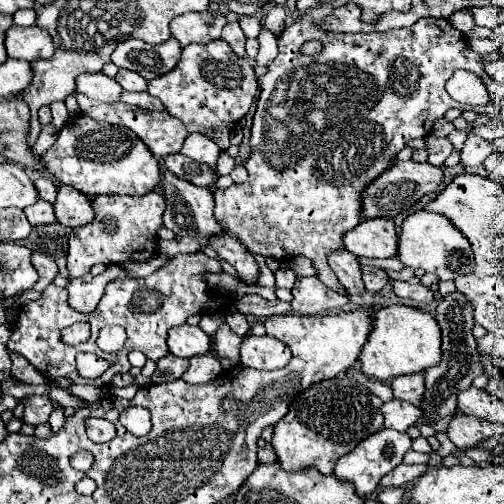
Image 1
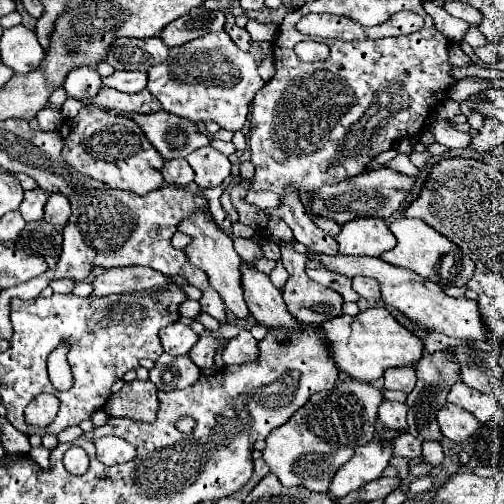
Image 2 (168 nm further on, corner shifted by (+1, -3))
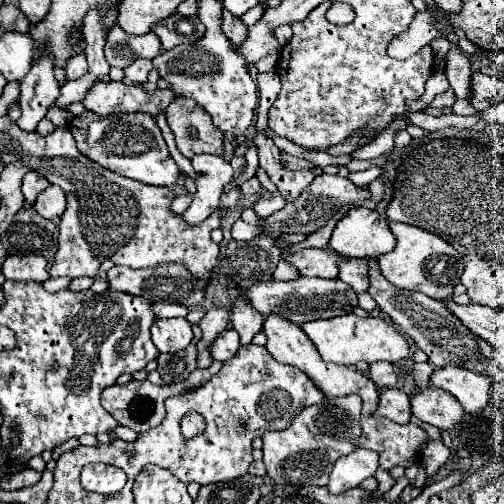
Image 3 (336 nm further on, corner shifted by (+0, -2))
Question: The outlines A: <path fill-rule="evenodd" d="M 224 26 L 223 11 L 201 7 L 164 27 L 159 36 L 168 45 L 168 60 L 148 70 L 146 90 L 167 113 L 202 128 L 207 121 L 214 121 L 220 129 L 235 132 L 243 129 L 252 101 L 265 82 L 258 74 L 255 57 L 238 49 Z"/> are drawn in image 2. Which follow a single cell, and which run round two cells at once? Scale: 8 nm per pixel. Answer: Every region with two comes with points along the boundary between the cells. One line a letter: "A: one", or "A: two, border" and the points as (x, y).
A: two, border (223, 30), (209, 31), (181, 45), (169, 48)

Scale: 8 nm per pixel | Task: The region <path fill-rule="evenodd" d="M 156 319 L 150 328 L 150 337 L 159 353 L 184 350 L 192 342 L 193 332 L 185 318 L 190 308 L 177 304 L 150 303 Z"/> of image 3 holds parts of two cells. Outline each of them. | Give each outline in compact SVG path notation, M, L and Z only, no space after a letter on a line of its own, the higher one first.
M150 303L151 311L158 318L174 318L186 317L190 312L190 308L183 307L177 304L167 303Z
M185 317L158 318L150 328L150 337L159 353L184 350L192 342L193 332Z

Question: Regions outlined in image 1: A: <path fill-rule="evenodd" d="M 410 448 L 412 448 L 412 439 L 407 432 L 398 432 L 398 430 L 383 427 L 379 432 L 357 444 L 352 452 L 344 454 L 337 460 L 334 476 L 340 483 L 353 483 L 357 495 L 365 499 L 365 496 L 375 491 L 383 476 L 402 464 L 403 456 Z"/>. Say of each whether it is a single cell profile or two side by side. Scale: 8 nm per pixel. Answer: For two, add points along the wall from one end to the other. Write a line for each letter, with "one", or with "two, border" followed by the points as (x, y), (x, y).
A: one

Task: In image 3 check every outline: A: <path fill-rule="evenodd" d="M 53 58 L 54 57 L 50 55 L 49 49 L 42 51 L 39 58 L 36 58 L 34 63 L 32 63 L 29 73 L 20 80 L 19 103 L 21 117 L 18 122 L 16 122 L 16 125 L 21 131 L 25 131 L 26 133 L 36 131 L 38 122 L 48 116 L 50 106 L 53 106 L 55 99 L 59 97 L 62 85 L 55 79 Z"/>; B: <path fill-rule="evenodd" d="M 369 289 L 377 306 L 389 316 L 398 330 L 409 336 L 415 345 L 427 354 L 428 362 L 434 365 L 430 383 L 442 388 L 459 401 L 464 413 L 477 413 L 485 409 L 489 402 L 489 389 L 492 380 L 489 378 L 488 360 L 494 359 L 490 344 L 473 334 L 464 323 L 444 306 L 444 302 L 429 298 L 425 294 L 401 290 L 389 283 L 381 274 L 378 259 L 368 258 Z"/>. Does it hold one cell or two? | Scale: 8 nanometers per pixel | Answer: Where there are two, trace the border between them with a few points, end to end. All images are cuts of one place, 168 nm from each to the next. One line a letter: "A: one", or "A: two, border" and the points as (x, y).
A: one
B: two, border (435, 367), (457, 365), (479, 371), (488, 377)

